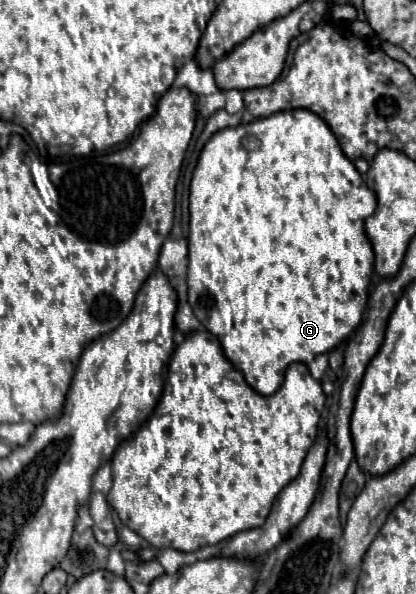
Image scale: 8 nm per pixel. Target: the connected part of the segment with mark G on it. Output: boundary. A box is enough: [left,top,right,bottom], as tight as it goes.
[188,110,376,394]

